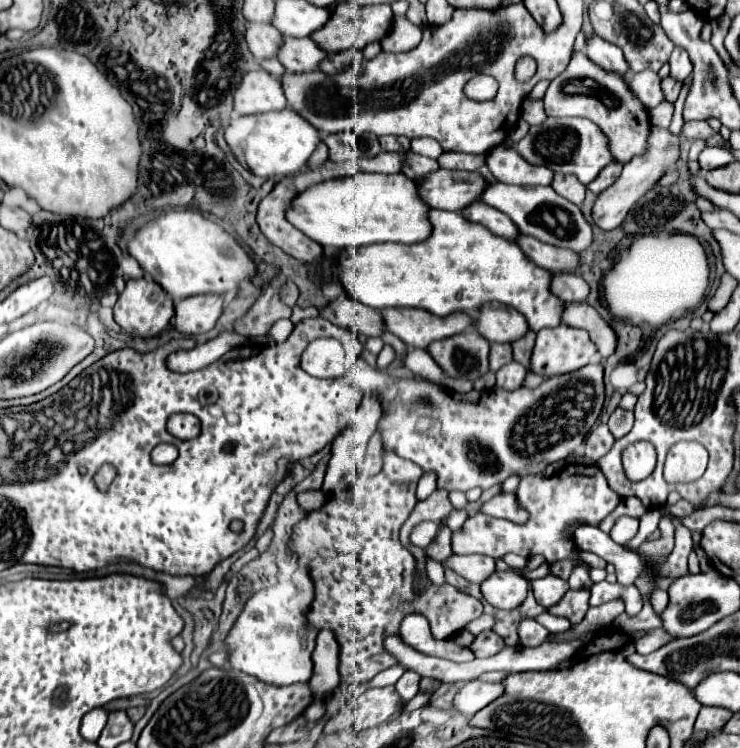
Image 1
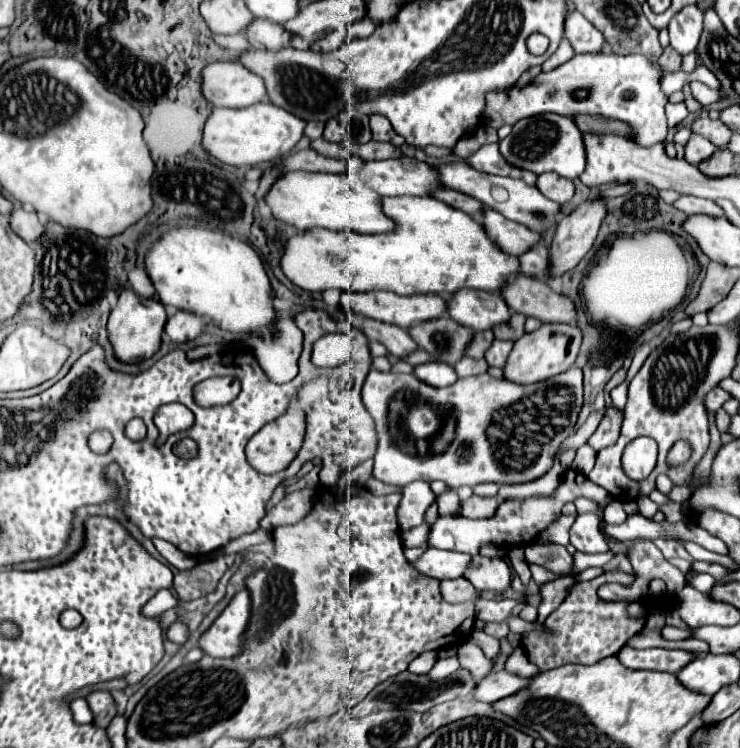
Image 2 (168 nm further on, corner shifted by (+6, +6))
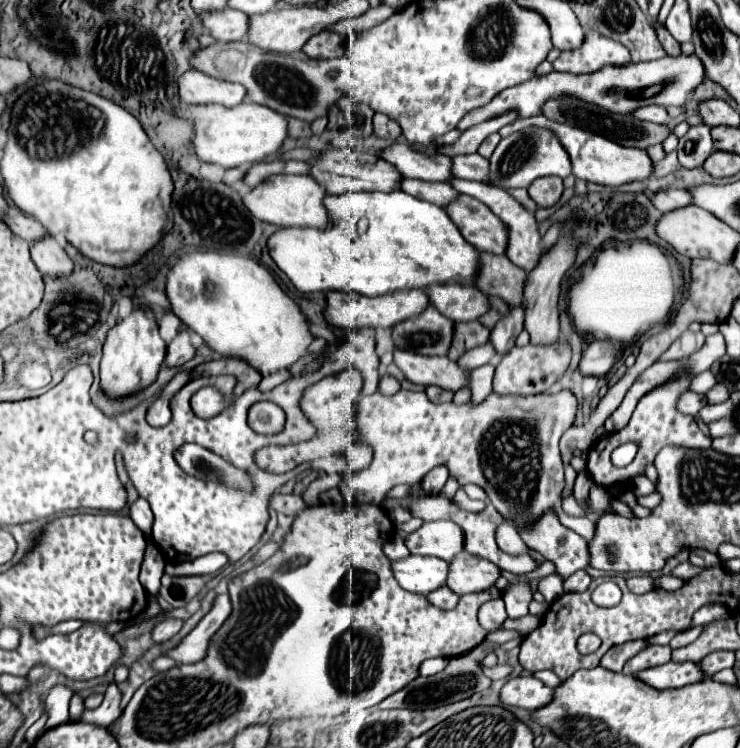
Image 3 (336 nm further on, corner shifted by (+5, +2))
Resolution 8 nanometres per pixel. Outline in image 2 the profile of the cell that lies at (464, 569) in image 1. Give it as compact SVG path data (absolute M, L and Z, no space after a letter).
M427 549L413 567L419 573L425 573L431 579L457 579L465 573L467 565L471 563L471 555L457 553L457 551L441 551L441 549Z

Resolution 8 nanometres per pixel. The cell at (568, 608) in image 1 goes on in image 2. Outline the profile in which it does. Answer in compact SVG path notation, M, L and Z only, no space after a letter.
M605 571L597 579L591 579L591 581L585 581L585 583L575 583L569 589L567 597L563 599L563 603L547 617L545 629L535 629L535 631L523 633L521 645L523 645L523 651L525 651L525 655L531 663L535 663L541 671L551 671L551 669L567 665L567 663L593 665L593 663L601 661L603 657L617 655L623 649L623 645L643 629L643 625L649 617L649 611L653 611L655 607L661 607L661 609L667 611L669 605L671 605L671 595L669 593L665 593L665 597L663 595L647 597L645 599L647 613L631 617L627 613L627 607L629 607L631 599L621 599L621 601L603 601L603 599L599 599L597 589L599 589L599 585L603 585L607 581L615 581L615 583L621 583L621 585L631 585L633 583L633 573Z

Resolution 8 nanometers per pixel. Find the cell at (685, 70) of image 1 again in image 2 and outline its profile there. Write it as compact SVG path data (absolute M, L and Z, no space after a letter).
M685 5L671 21L669 21L669 39L671 47L679 55L687 55L695 51L701 29L703 29L703 11L697 5Z

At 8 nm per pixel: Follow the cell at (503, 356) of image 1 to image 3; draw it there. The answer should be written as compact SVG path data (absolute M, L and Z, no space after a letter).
M470 321L470 323L456 323L454 329L454 341L450 347L448 357L452 361L458 361L468 349L474 349L478 345L488 343L490 337L490 329L486 329L484 325L480 325L478 321Z

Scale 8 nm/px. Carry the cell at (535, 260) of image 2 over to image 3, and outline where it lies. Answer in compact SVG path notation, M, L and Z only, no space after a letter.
M454 177L454 179L450 181L450 185L452 185L456 191L460 191L460 193L466 193L466 195L470 195L470 197L480 199L480 201L486 203L496 215L500 215L500 219L502 219L502 221L508 225L508 229L510 229L510 241L508 241L506 255L508 255L508 259L510 259L516 267L520 267L520 269L524 269L524 271L530 271L530 269L534 269L534 267L538 265L538 261L540 261L540 257L542 257L540 235L538 235L536 219L534 219L534 215L532 215L530 211L526 211L514 197L510 197L510 195L508 195L504 189L500 189L500 187L492 187L492 185L486 185L486 183L476 183L476 181L466 181L466 179L458 179L458 177Z

